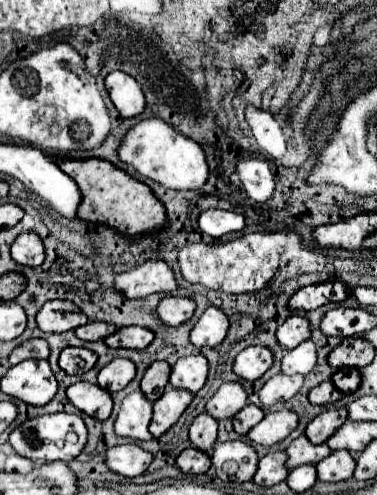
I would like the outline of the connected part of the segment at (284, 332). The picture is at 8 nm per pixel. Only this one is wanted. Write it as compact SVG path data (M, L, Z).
M293 313L293 317L287 317L287 321L277 329L277 339L283 349L295 349L299 343L309 339L309 321L301 313Z

